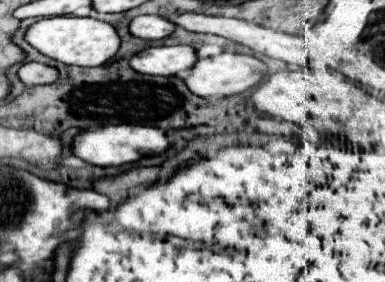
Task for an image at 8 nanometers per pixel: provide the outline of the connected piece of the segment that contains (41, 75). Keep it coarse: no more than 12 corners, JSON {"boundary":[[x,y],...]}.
{"boundary":[[31,61],[19,77],[27,87],[59,79],[57,67]]}

